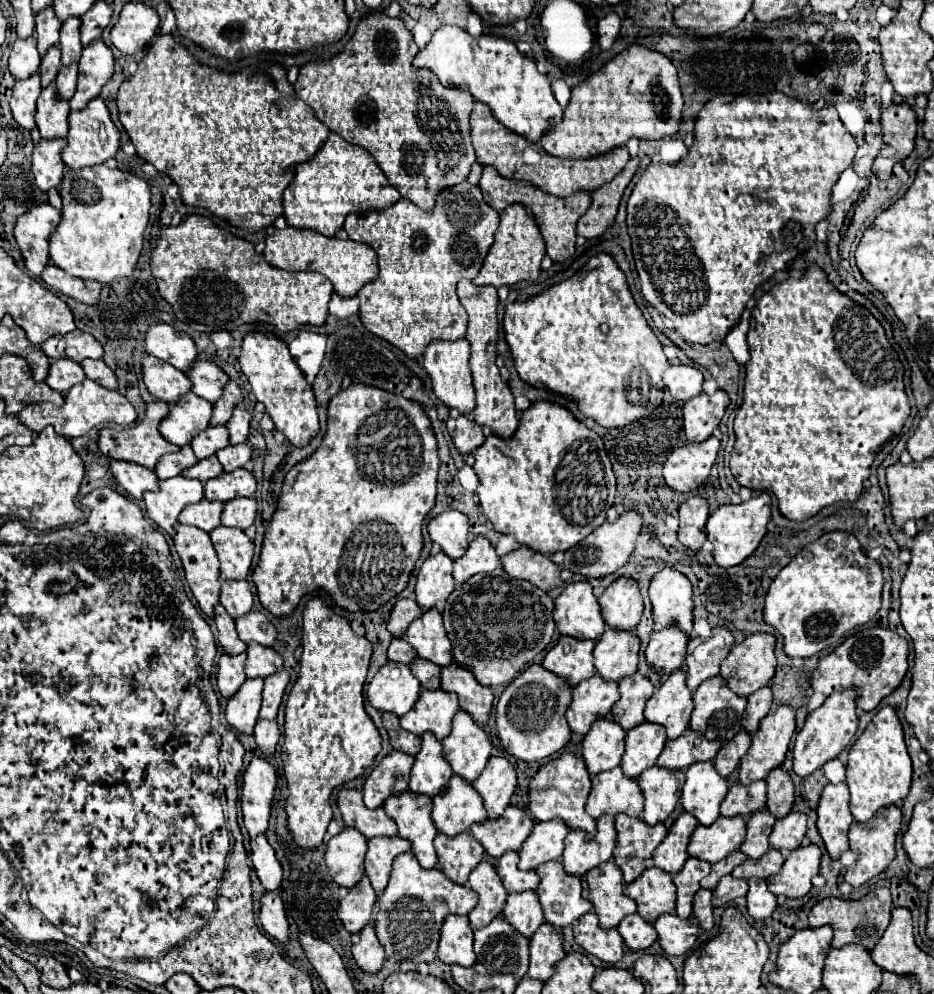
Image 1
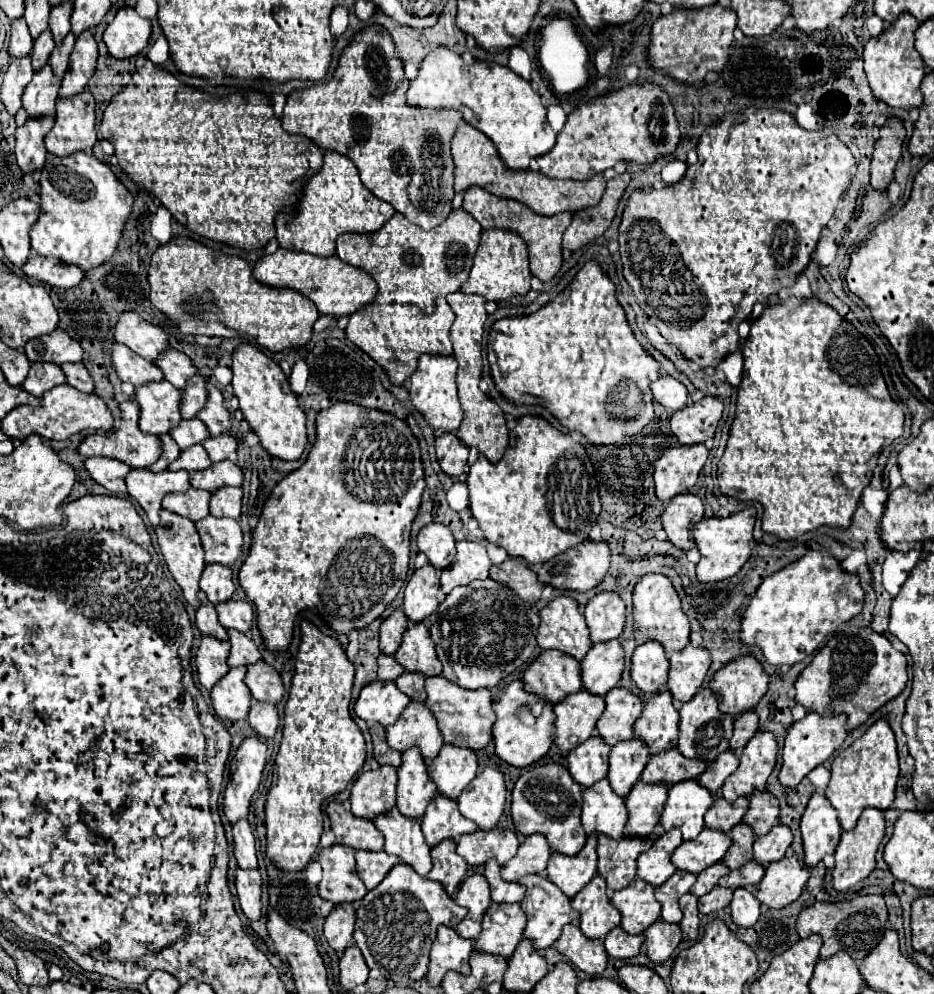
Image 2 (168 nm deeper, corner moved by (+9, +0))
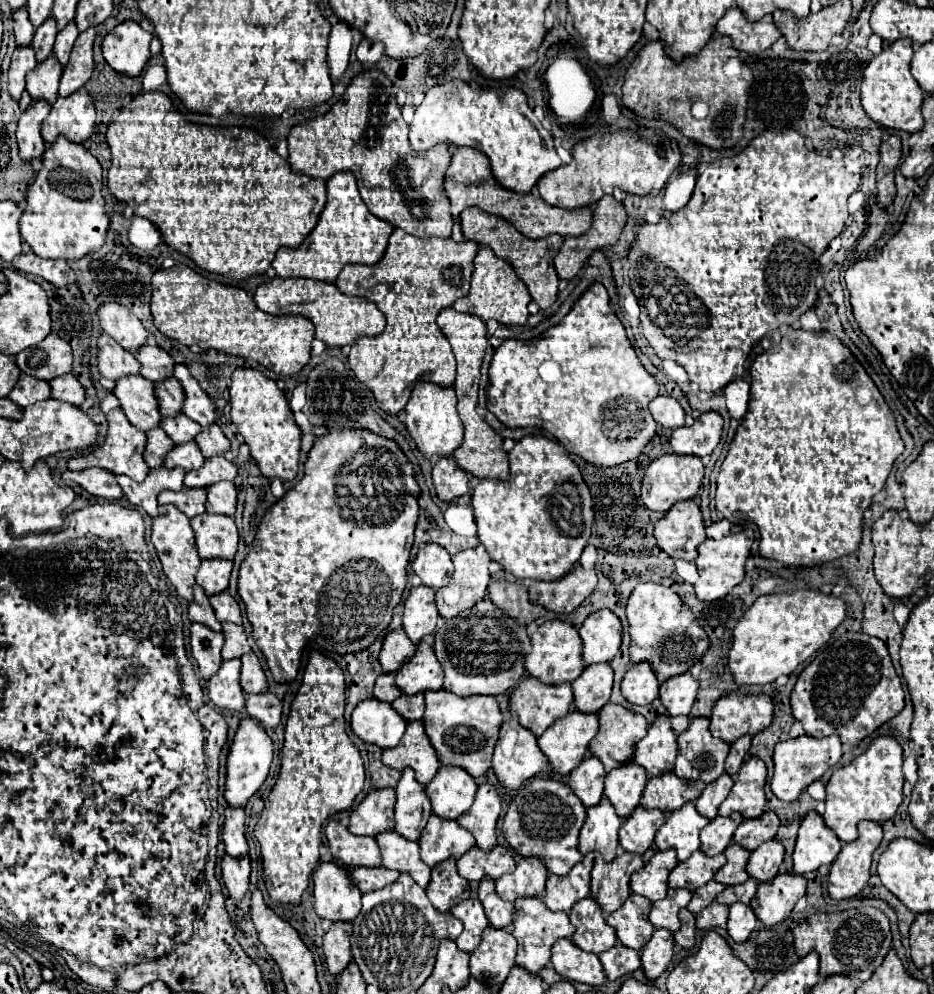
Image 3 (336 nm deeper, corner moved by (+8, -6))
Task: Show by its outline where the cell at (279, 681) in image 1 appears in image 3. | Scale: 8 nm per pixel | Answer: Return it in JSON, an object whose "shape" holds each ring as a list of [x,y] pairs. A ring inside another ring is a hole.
{"shape":[[[248,652],[240,660],[242,660],[242,670],[240,670],[240,686],[242,686],[242,690],[246,694],[268,692],[266,676],[264,676],[264,670],[262,670],[256,654],[254,652]]]}

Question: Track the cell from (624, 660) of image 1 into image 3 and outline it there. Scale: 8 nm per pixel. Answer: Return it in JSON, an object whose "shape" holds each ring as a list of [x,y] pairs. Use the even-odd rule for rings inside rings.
{"shape":[[[592,664],[572,682],[574,708],[584,714],[598,714],[610,700],[612,692],[612,668],[610,664]]]}

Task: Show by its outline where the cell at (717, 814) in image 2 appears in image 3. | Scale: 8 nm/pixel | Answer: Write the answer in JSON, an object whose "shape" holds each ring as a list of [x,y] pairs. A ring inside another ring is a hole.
{"shape":[[[732,814],[728,818],[722,818],[722,816],[716,816],[706,828],[702,828],[700,832],[700,850],[706,854],[706,856],[714,856],[714,854],[722,854],[726,850],[726,846],[732,842],[732,836],[734,836],[734,830],[738,828],[740,824],[740,816],[738,814]]]}

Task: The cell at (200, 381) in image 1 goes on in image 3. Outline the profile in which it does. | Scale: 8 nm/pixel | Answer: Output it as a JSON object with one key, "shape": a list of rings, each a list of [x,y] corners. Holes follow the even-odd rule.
{"shape":[[[144,344],[142,348],[138,348],[136,358],[138,358],[140,366],[142,366],[140,368],[140,374],[144,378],[152,380],[152,382],[164,380],[166,376],[172,376],[172,372],[174,372],[174,360],[160,346]]]}

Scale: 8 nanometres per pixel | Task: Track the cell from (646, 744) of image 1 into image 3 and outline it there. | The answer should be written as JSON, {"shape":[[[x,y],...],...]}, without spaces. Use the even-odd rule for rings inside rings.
{"shape":[[[628,762],[614,768],[614,772],[606,776],[604,796],[610,800],[620,818],[630,818],[634,808],[638,808],[640,804],[644,788],[646,772],[638,764]]]}

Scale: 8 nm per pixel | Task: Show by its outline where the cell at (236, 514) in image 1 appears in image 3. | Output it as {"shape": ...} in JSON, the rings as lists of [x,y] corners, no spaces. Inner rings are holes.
{"shape":[[[222,480],[218,484],[210,484],[206,512],[210,514],[226,514],[234,516],[236,512],[236,486],[230,480]]]}

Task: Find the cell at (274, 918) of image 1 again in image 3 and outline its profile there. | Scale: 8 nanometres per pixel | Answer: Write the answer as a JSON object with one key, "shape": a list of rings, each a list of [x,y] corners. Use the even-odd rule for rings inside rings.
{"shape":[[[224,854],[220,868],[222,868],[222,880],[230,896],[234,900],[240,900],[250,886],[250,858],[248,856],[234,858],[230,854]]]}

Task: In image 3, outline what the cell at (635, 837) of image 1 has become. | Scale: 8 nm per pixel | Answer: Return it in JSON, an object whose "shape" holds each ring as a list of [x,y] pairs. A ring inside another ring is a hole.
{"shape":[[[620,854],[610,864],[600,856],[594,860],[590,896],[602,908],[604,914],[618,910],[630,896],[630,876],[644,866],[642,858],[636,854]]]}

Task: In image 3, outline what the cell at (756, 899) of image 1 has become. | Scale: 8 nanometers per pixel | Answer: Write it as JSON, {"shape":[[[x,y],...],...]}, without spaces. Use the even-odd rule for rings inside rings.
{"shape":[[[736,902],[730,906],[730,916],[728,916],[728,934],[734,942],[742,942],[750,938],[750,934],[756,928],[756,916],[750,906]]]}

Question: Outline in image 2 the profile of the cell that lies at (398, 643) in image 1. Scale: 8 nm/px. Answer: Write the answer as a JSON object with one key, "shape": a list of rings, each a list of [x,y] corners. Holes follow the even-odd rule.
{"shape":[[[381,654],[379,656],[379,678],[381,680],[395,680],[399,674],[403,674],[405,668],[395,660],[395,656],[389,656],[389,654]]]}

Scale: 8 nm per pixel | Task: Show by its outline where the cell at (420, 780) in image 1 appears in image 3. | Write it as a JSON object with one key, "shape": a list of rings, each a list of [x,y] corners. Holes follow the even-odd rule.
{"shape":[[[406,768],[396,786],[396,832],[408,840],[418,840],[432,810],[424,786],[416,782],[414,772]]]}

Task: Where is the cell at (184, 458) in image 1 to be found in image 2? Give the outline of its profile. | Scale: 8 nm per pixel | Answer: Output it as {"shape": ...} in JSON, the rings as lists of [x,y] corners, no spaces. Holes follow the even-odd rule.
{"shape":[[[163,434],[163,436],[159,436],[159,438],[163,440],[163,454],[161,454],[161,458],[159,458],[153,466],[149,466],[149,470],[155,470],[155,472],[167,470],[167,466],[181,454],[177,442],[173,442],[173,438],[171,438],[169,434]]]}

